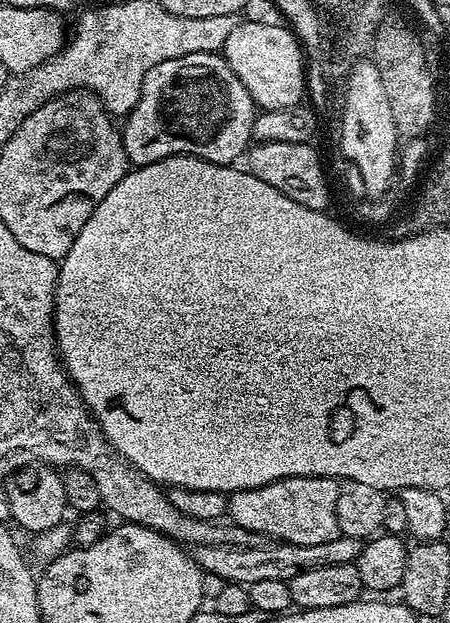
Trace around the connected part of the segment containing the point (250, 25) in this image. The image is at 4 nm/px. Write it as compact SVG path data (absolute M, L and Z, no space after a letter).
M241 20L234 31L226 35L222 56L230 71L242 79L242 87L250 91L250 99L261 110L289 109L305 100L305 55L288 25Z

